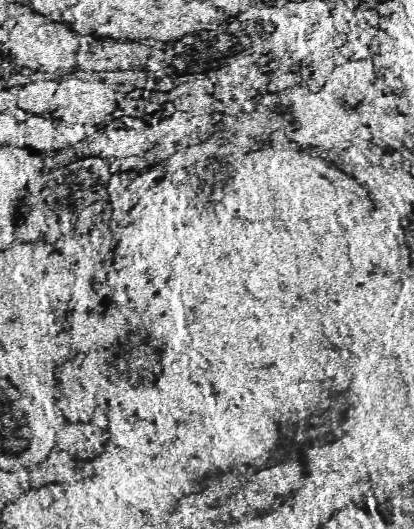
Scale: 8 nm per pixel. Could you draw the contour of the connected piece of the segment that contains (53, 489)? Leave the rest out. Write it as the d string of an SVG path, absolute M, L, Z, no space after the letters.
M44 484L38 488L38 502L42 506L48 506L56 496L60 496L60 492L62 492L62 488L58 484Z

